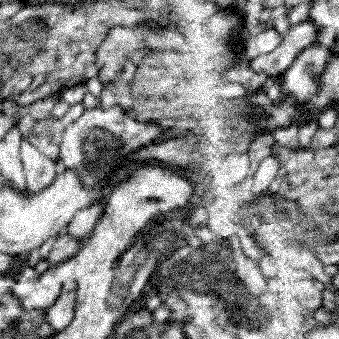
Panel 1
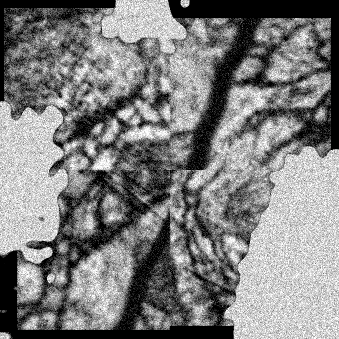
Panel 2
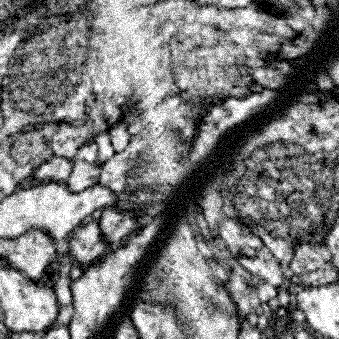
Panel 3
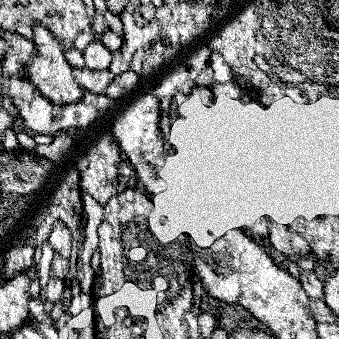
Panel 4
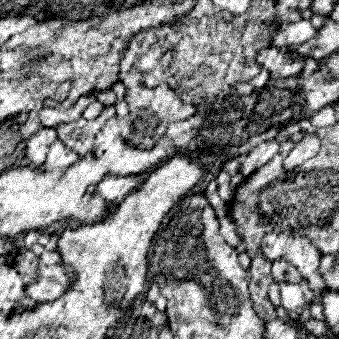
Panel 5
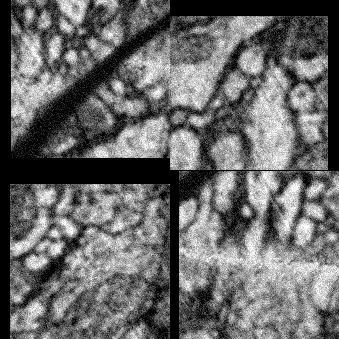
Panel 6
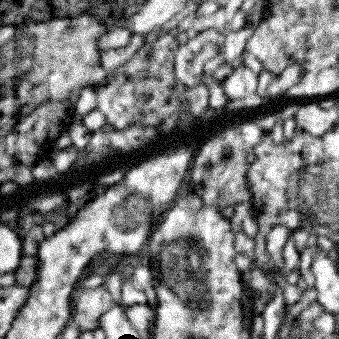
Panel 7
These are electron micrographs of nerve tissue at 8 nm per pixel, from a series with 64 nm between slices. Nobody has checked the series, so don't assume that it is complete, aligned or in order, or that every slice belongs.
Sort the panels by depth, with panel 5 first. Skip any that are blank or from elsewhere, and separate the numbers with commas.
5, 1, 6, 3, 2, 4, 7

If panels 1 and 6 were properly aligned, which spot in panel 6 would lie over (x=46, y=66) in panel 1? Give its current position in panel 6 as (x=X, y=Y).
(x=88, y=276)

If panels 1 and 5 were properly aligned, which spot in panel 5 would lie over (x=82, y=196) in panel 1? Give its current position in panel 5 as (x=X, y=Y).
(x=112, y=163)

